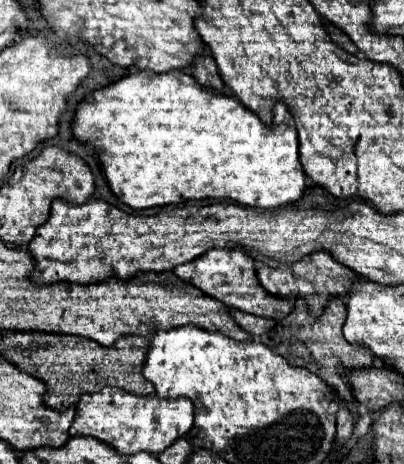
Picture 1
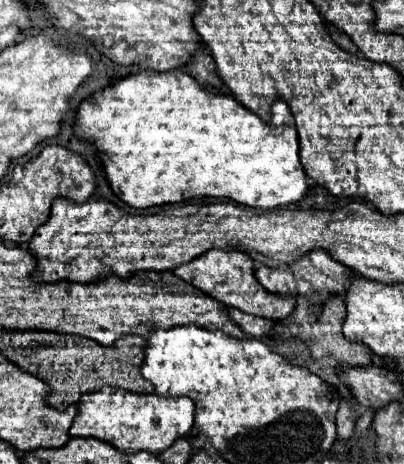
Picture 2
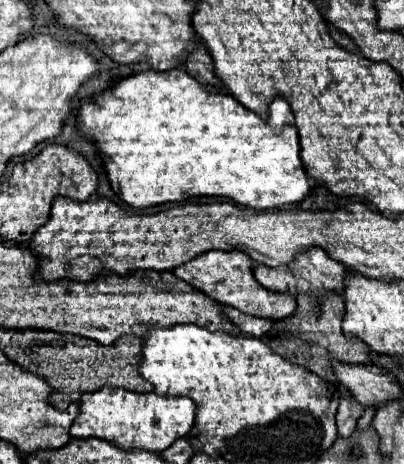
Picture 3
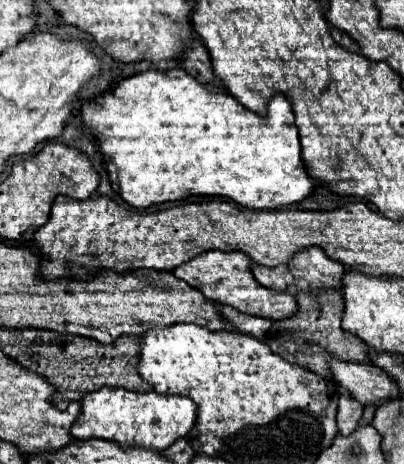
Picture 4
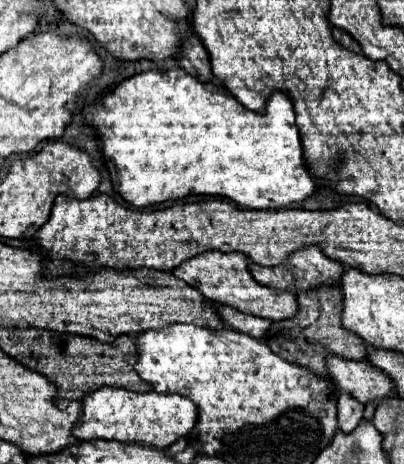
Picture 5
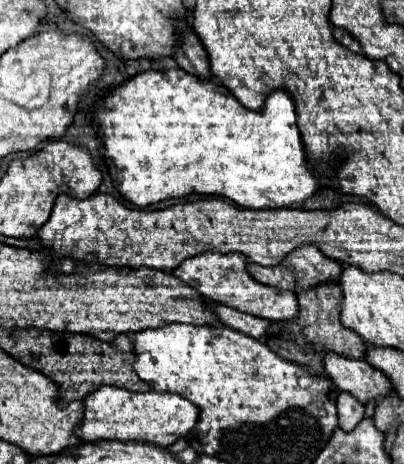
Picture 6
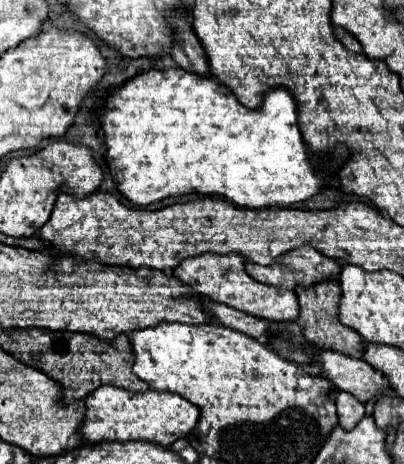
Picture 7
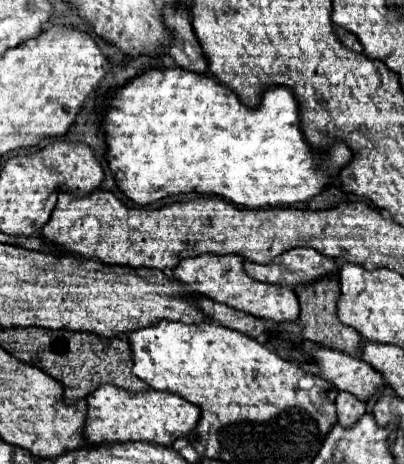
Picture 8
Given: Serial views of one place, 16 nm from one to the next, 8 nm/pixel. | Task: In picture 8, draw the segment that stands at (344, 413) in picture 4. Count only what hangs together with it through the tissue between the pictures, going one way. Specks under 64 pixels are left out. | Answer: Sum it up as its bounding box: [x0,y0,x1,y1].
[336,392,366,428]

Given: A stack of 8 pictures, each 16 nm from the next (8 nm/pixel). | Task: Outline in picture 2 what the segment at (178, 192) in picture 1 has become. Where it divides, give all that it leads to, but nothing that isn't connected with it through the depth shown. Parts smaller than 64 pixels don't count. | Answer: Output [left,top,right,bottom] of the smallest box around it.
[74,70,308,210]

